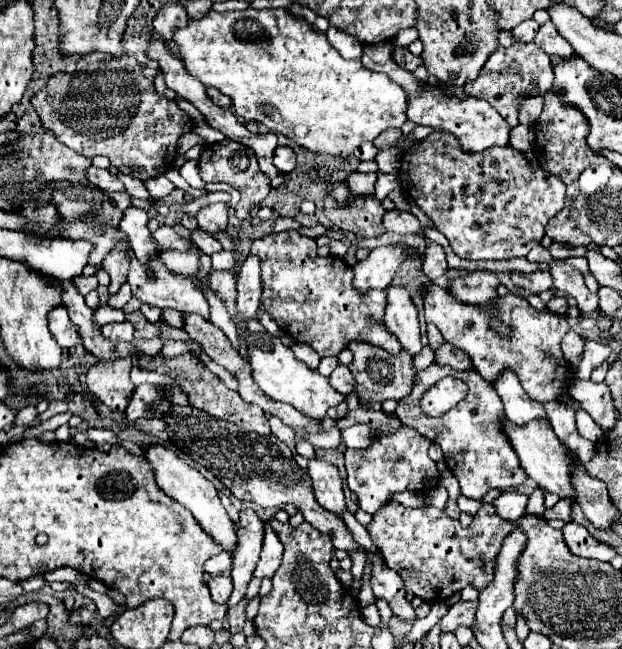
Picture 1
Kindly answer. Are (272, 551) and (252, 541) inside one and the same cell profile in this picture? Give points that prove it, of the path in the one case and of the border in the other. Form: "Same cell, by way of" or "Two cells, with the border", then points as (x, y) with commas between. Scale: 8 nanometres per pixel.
Two cells, with the border (253, 577), (254, 569), (256, 568), (258, 561), (260, 560), (260, 555), (262, 552), (266, 523)

